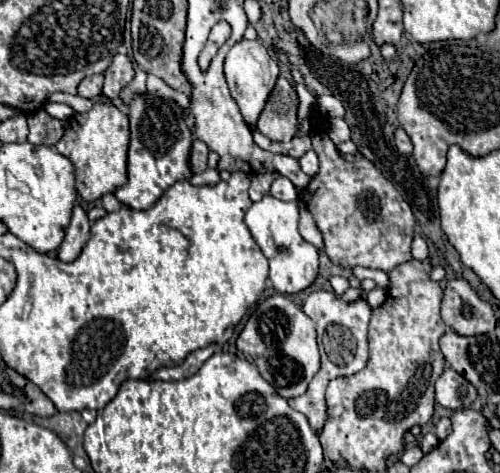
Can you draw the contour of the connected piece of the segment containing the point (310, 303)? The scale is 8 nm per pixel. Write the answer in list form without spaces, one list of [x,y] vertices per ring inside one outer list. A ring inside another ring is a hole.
[[[312,291],[302,305],[302,311],[316,323],[316,333],[318,333],[318,347],[328,355],[330,363],[322,363],[320,371],[314,375],[312,383],[308,385],[306,393],[300,397],[288,399],[288,405],[308,417],[310,427],[320,433],[328,413],[326,413],[326,401],[324,401],[324,391],[330,379],[334,377],[348,377],[358,373],[360,369],[366,367],[368,363],[368,321],[372,307],[368,305],[366,299],[358,299],[354,303],[342,301],[334,291]]]

